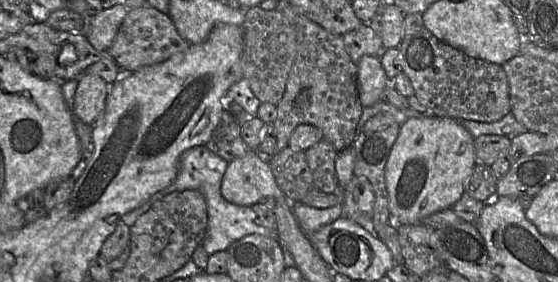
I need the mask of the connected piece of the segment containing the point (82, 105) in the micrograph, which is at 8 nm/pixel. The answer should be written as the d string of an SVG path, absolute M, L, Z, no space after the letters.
M83 72L75 92L74 113L82 122L93 126L105 109L108 94L109 85L103 78Z

